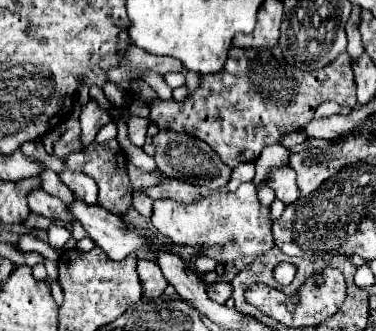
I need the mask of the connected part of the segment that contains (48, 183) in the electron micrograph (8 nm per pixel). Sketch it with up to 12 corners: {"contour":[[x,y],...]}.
{"contour":[[51,169],[41,175],[43,189],[71,205],[75,201],[69,191]]}

